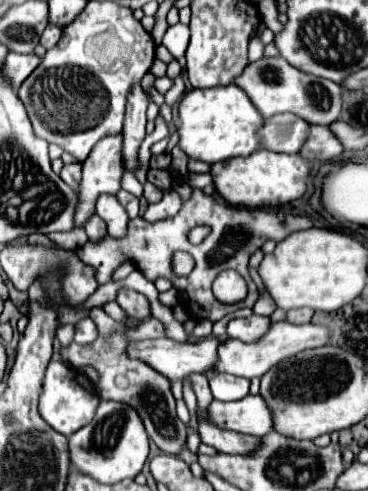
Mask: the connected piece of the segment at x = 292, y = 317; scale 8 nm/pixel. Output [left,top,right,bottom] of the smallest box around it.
[286,309,314,325]

